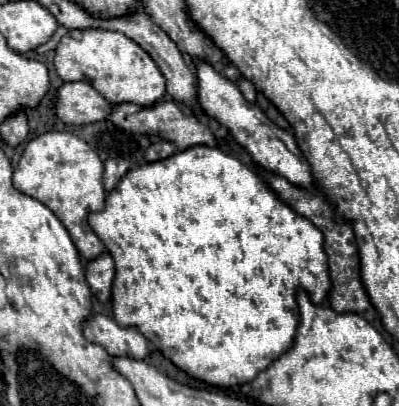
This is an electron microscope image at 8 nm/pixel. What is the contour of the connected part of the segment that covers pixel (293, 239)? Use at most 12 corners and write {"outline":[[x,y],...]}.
{"outline":[[243,162],[137,166],[89,226],[112,315],[251,382],[331,290],[323,234]]}

